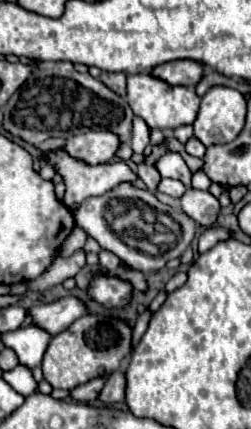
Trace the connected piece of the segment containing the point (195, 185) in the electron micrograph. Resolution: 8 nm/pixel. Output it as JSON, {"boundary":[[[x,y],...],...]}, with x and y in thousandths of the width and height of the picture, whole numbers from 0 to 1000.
{"boundary":[[[789,394],[781,403],[765,403],[765,441],[837,441],[837,431],[845,431],[845,422],[813,403],[813,394]]]}

